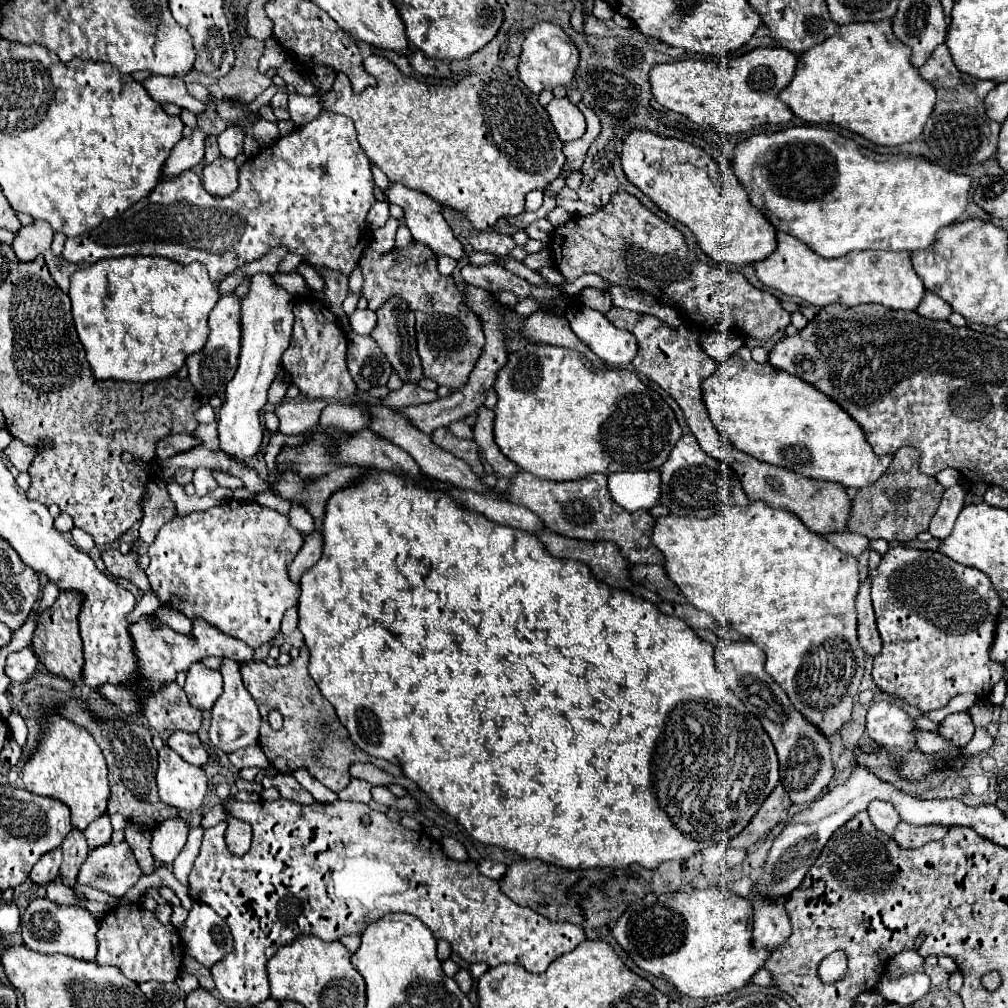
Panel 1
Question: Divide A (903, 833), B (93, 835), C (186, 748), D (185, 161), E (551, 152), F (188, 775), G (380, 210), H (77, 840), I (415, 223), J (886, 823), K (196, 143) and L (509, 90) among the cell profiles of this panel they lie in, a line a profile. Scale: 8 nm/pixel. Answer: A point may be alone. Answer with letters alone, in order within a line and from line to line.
A
B
C
D K
E L
F
G
H
I
J

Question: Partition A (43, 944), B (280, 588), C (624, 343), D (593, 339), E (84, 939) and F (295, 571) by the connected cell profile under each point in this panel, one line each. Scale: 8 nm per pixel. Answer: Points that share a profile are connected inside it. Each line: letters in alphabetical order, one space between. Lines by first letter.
A E
B
C D
F

